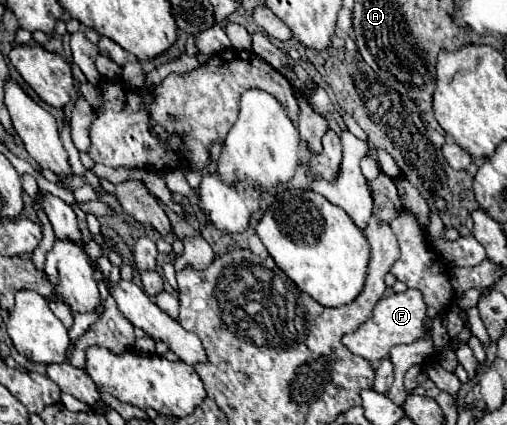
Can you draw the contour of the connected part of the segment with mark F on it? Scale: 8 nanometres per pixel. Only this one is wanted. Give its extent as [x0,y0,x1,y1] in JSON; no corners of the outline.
[341,288,427,362]

